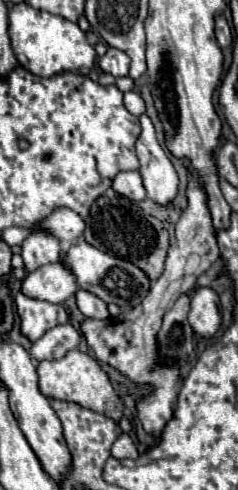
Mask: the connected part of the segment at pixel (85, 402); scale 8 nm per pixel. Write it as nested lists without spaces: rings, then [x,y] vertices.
[[[70,350],[64,358],[60,360],[46,360],[38,364],[38,374],[40,374],[40,390],[44,396],[48,398],[56,398],[56,400],[72,400],[84,408],[90,408],[94,412],[102,412],[102,406],[106,400],[114,400],[116,410],[110,414],[112,420],[120,420],[122,418],[122,400],[118,398],[108,374],[102,370],[102,366],[96,362],[96,358],[92,358],[86,352],[80,350]]]

